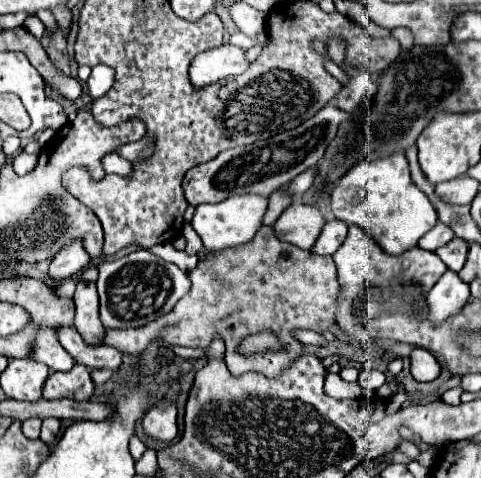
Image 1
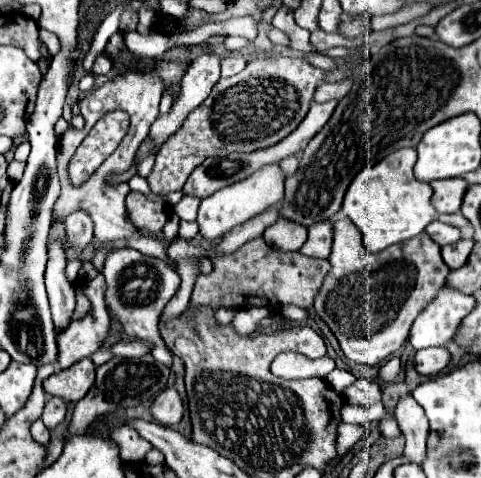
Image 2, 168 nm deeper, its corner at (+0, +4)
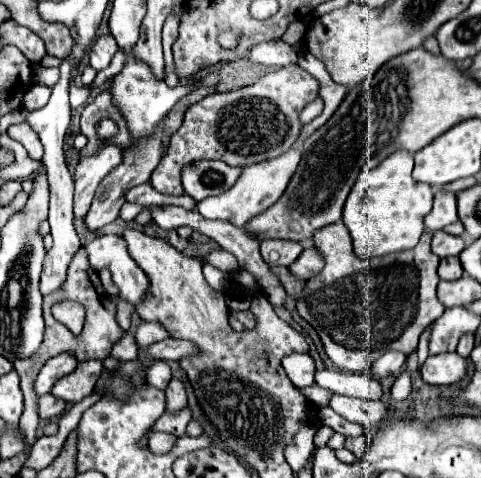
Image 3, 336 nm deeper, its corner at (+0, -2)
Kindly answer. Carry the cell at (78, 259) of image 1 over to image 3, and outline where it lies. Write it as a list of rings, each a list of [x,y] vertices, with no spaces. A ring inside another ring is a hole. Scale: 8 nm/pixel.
[[[106,142],[96,154],[78,160],[74,170],[74,186],[76,186],[74,216],[76,218],[86,216],[100,180],[104,180],[104,176],[122,162],[122,154],[124,150],[120,146]]]

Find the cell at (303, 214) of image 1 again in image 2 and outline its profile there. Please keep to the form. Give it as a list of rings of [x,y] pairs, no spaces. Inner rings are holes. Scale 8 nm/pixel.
[[[278,218],[264,232],[266,243],[278,250],[284,250],[284,252],[300,250],[300,246],[304,246],[306,238],[308,238],[308,228],[300,226],[298,222],[288,222],[288,218]]]

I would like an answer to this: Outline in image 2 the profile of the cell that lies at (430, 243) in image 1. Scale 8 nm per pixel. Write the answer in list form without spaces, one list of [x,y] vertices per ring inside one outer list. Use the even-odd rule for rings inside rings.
[[[438,220],[430,222],[426,232],[430,234],[430,238],[438,244],[438,246],[446,246],[446,244],[452,244],[452,242],[458,242],[460,240],[460,230],[450,226],[450,224],[442,224]]]

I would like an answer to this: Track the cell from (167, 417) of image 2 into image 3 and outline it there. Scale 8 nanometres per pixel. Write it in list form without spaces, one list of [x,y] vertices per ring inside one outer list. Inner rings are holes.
[[[172,378],[164,392],[166,392],[166,410],[168,412],[176,412],[188,404],[186,402],[186,388],[184,388],[182,380]]]

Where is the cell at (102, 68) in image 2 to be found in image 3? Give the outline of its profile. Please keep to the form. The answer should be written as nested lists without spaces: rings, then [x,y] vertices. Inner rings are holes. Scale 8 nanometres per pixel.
[[[112,34],[100,36],[90,48],[90,66],[96,70],[104,70],[110,64],[116,50],[118,50],[118,46],[116,46],[116,40]]]

